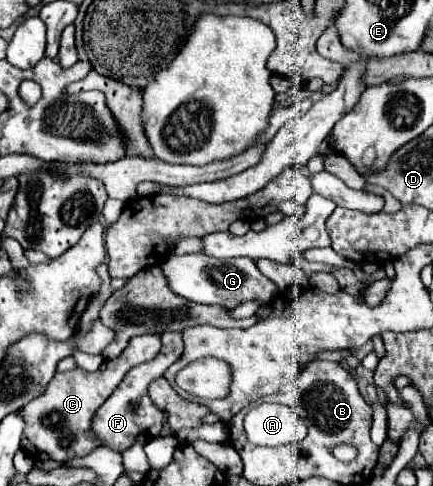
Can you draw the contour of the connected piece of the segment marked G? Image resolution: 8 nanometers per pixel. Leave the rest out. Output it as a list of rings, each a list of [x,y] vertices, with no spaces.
[[[170,254],[160,264],[160,270],[168,282],[168,288],[174,294],[198,304],[218,304],[226,308],[236,308],[244,300],[260,300],[268,304],[278,292],[274,282],[270,282],[250,258],[218,260],[206,254],[184,254],[184,256]]]

